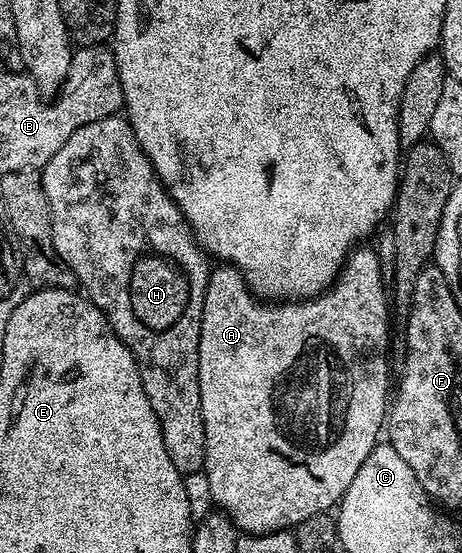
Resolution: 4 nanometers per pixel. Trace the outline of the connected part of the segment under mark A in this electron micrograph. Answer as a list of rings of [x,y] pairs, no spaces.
[[[356,247],[349,252],[348,260],[344,262],[344,268],[339,277],[336,278],[331,289],[325,289],[319,297],[309,297],[302,301],[286,301],[283,303],[269,303],[256,296],[249,289],[244,281],[242,274],[233,269],[231,265],[224,263],[219,267],[213,268],[208,274],[208,285],[206,286],[206,295],[204,296],[204,314],[200,320],[200,342],[198,343],[198,379],[200,380],[200,394],[202,395],[202,419],[204,420],[204,430],[206,431],[206,459],[204,460],[203,473],[208,477],[210,483],[210,495],[212,496],[212,505],[217,510],[223,511],[233,525],[241,534],[249,533],[279,533],[281,531],[291,530],[293,527],[301,525],[310,515],[319,513],[328,513],[332,508],[339,506],[344,498],[344,493],[354,483],[354,475],[358,475],[358,467],[366,463],[366,455],[381,440],[382,430],[386,425],[386,414],[390,409],[390,389],[388,393],[388,305],[390,309],[390,297],[384,294],[384,277],[380,274],[380,257],[372,249],[365,247]]]

